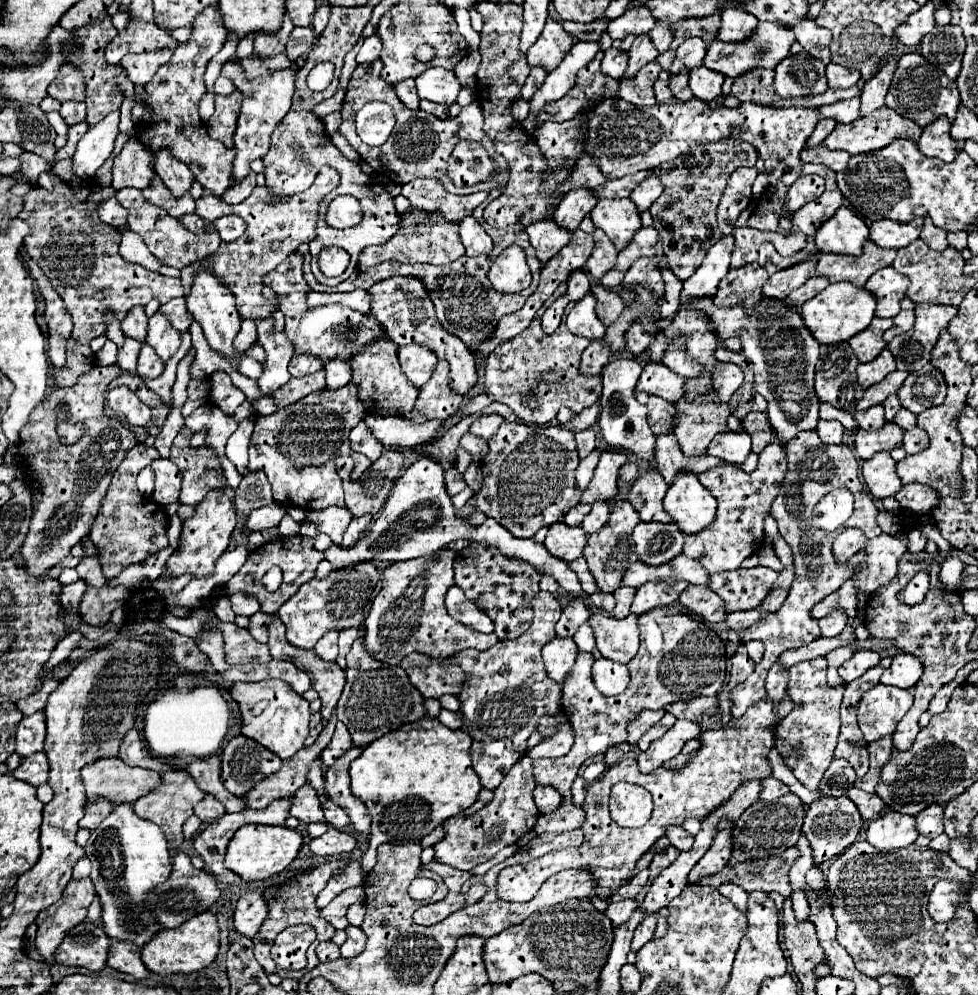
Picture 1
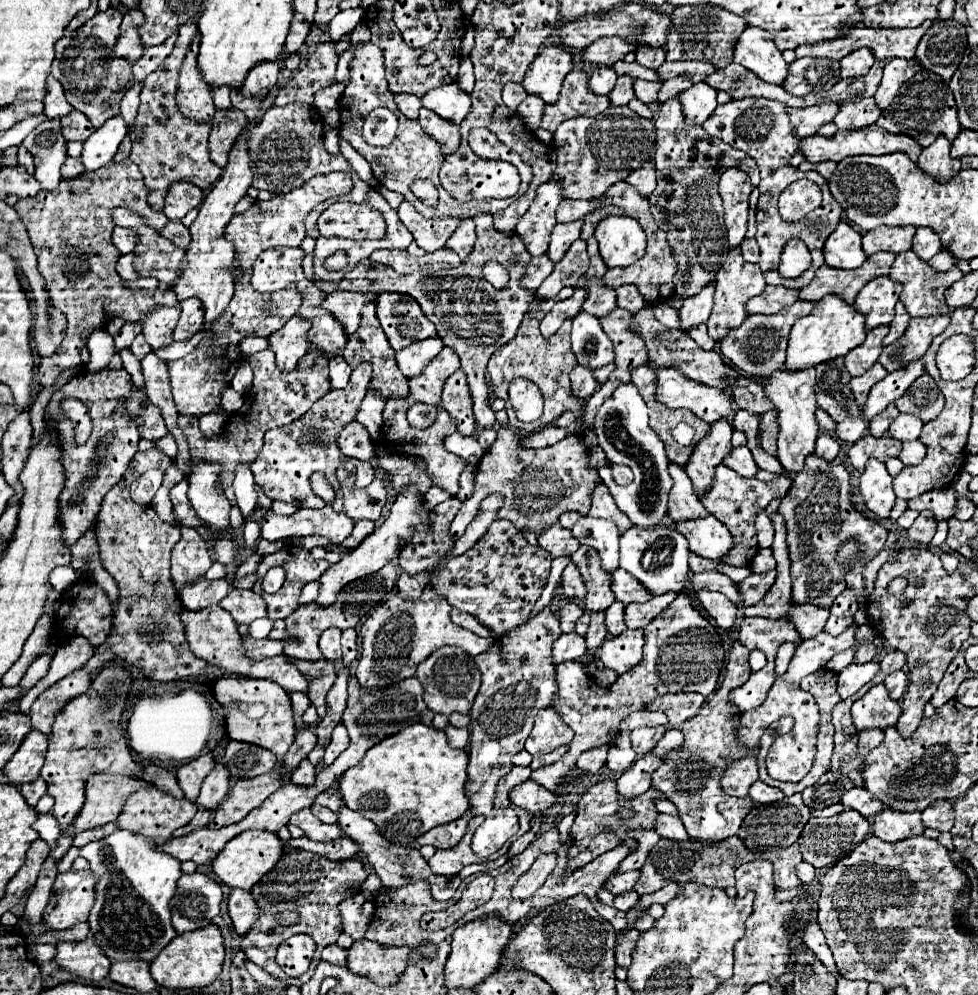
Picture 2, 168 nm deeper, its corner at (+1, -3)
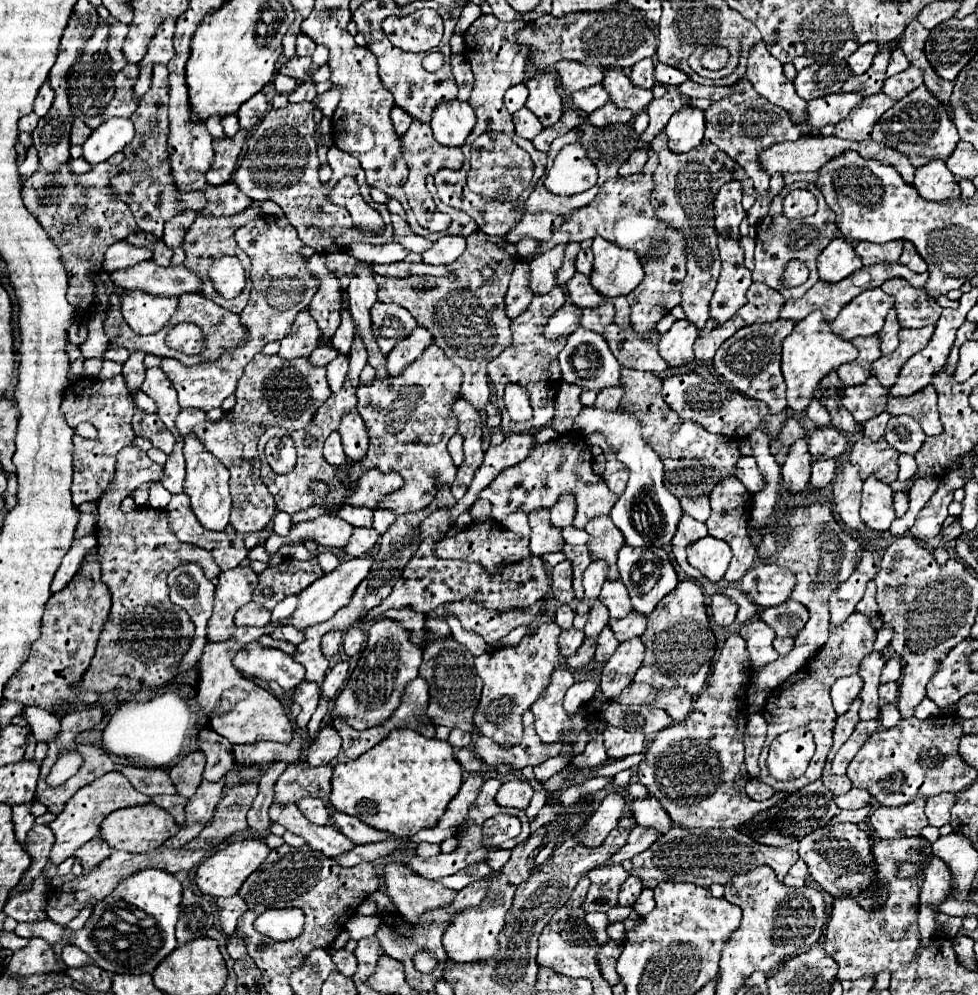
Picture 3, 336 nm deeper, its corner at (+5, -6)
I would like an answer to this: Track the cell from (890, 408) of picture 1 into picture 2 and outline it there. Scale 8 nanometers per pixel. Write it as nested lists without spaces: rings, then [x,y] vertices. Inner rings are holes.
[[[889,404],[881,414],[877,414],[877,416],[869,422],[869,432],[875,434],[875,436],[883,436],[883,434],[889,430],[891,422],[893,422],[897,416],[899,416],[897,406],[895,406],[895,404]]]

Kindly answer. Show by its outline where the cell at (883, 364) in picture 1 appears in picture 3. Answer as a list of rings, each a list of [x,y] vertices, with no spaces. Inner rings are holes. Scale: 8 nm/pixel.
[[[869,377],[863,385],[845,387],[839,407],[847,409],[857,423],[865,423],[871,417],[885,411],[889,389],[881,387],[877,377]]]

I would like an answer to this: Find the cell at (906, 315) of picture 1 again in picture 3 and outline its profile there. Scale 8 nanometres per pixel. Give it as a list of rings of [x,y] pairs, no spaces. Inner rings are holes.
[[[891,309],[889,315],[887,315],[887,319],[885,319],[883,329],[877,333],[879,335],[879,341],[881,341],[881,353],[883,355],[889,355],[889,353],[893,353],[897,349],[897,345],[899,345],[899,337],[897,337],[899,331],[901,331],[901,327],[897,323],[895,311]]]

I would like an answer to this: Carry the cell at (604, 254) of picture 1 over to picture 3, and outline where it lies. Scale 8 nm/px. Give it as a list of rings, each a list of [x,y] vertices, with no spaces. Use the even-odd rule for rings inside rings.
[[[581,249],[579,255],[577,255],[577,261],[575,261],[575,269],[583,275],[589,275],[591,273],[591,265],[593,265],[593,253],[591,249]]]

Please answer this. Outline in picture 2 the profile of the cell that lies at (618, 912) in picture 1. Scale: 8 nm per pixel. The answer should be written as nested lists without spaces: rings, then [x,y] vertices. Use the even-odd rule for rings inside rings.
[[[631,890],[631,892],[625,892],[625,894],[621,894],[621,896],[615,896],[613,906],[615,906],[617,910],[627,912],[627,910],[631,910],[637,902],[639,902],[639,896],[637,896],[635,890]]]

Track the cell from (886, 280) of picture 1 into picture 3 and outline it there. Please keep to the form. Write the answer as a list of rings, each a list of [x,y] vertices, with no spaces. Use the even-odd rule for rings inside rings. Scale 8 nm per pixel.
[[[869,289],[857,295],[831,323],[831,329],[841,339],[855,339],[877,335],[883,327],[883,321],[893,307],[893,297],[887,295],[883,289]]]

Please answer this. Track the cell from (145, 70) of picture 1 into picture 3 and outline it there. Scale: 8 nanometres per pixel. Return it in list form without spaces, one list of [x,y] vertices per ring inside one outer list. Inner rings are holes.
[[[167,17],[161,25],[159,25],[159,29],[157,29],[157,33],[155,33],[155,37],[153,37],[153,41],[149,43],[149,51],[147,51],[147,55],[143,57],[143,61],[141,61],[141,67],[143,65],[149,65],[149,63],[169,63],[171,59],[173,59],[173,55],[175,55],[175,49],[173,49],[173,31],[175,31],[175,21],[177,19],[173,19],[173,17]]]

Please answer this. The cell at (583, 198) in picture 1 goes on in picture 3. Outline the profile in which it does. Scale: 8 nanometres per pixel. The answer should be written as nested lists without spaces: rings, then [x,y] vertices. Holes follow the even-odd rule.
[[[557,245],[555,249],[529,261],[529,269],[531,269],[529,289],[533,291],[533,295],[545,295],[557,285],[555,273],[563,261],[563,249],[565,249],[565,245]]]

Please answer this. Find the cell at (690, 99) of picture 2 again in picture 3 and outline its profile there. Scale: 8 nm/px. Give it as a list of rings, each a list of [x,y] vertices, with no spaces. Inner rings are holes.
[[[683,105],[683,109],[677,111],[665,127],[669,149],[673,153],[685,153],[689,149],[695,149],[697,145],[703,143],[703,133],[705,133],[703,111],[693,109],[689,105]]]

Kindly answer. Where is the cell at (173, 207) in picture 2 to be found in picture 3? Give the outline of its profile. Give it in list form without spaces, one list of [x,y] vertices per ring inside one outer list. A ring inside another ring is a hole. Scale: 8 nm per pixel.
[[[187,209],[187,211],[181,211],[177,213],[173,219],[169,219],[165,223],[165,237],[163,237],[163,243],[169,245],[169,249],[177,249],[181,243],[183,243],[183,237],[189,229],[189,225],[193,225],[197,213]]]

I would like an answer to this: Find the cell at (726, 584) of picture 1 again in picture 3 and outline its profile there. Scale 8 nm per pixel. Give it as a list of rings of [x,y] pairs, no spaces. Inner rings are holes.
[[[775,563],[757,565],[741,579],[741,589],[753,603],[761,607],[775,607],[785,603],[791,597],[793,585],[793,573]]]

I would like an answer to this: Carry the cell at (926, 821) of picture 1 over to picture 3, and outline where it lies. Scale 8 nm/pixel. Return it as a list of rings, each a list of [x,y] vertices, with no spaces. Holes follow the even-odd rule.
[[[941,793],[941,795],[929,797],[927,805],[925,805],[925,815],[929,819],[929,825],[943,827],[949,821],[949,811],[953,805],[955,805],[955,795],[951,795],[951,793]]]

